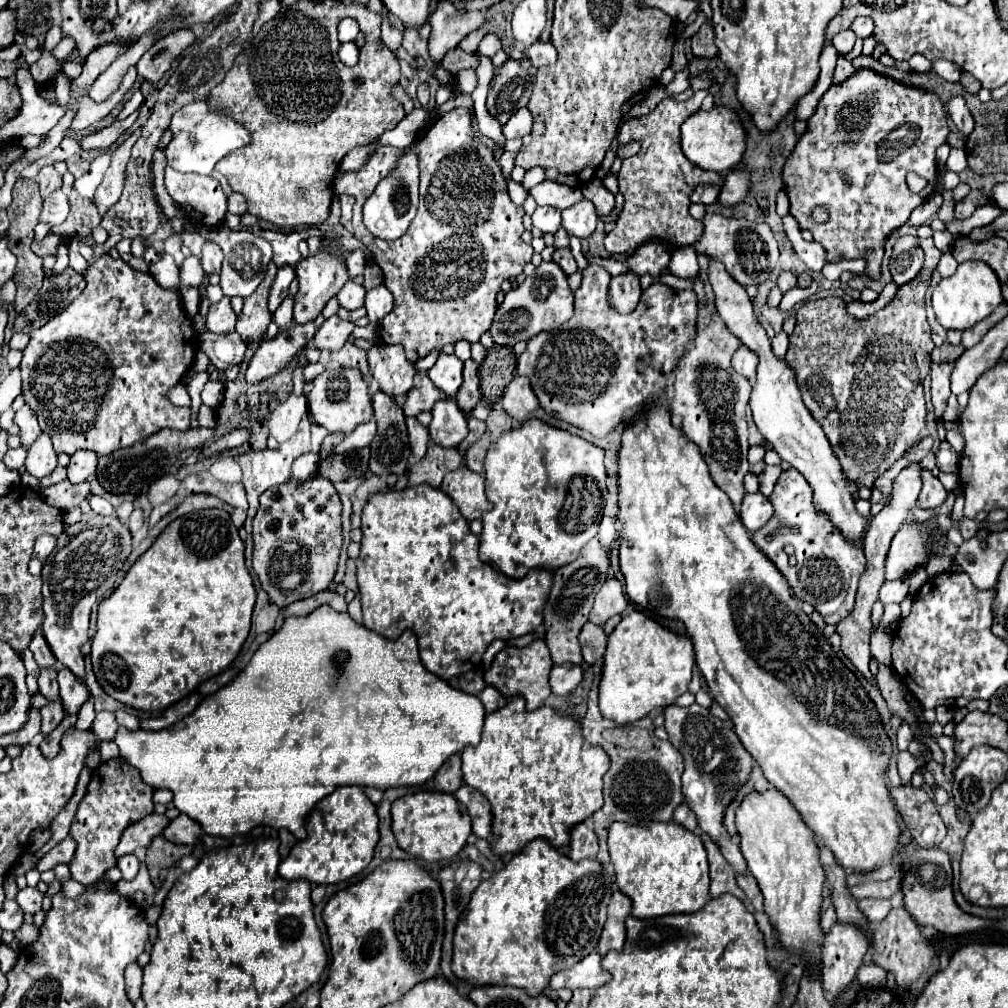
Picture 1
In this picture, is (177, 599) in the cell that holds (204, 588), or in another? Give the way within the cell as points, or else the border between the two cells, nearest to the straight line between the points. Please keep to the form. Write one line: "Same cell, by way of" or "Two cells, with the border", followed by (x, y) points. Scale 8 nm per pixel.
Same cell, by way of (203, 592)

